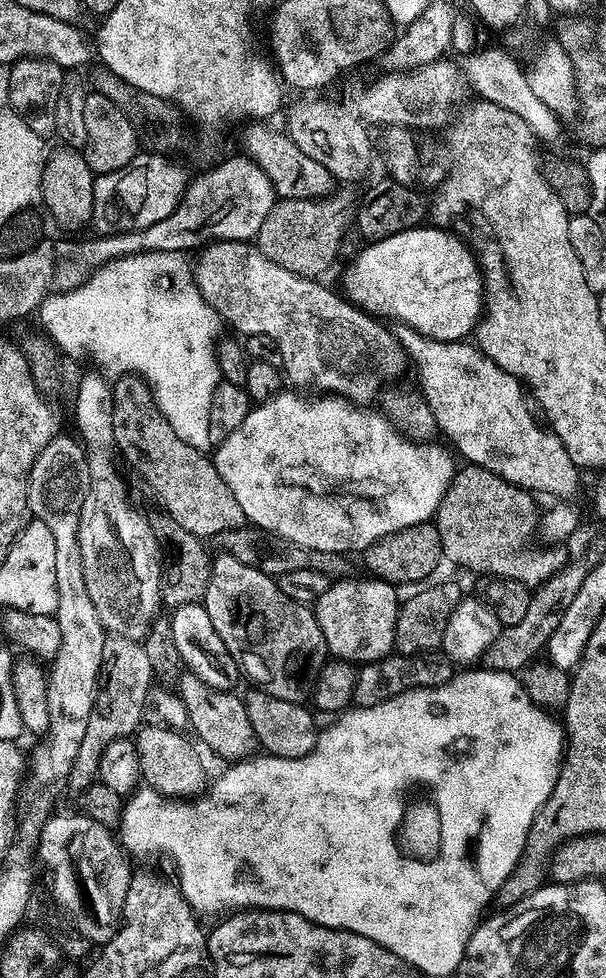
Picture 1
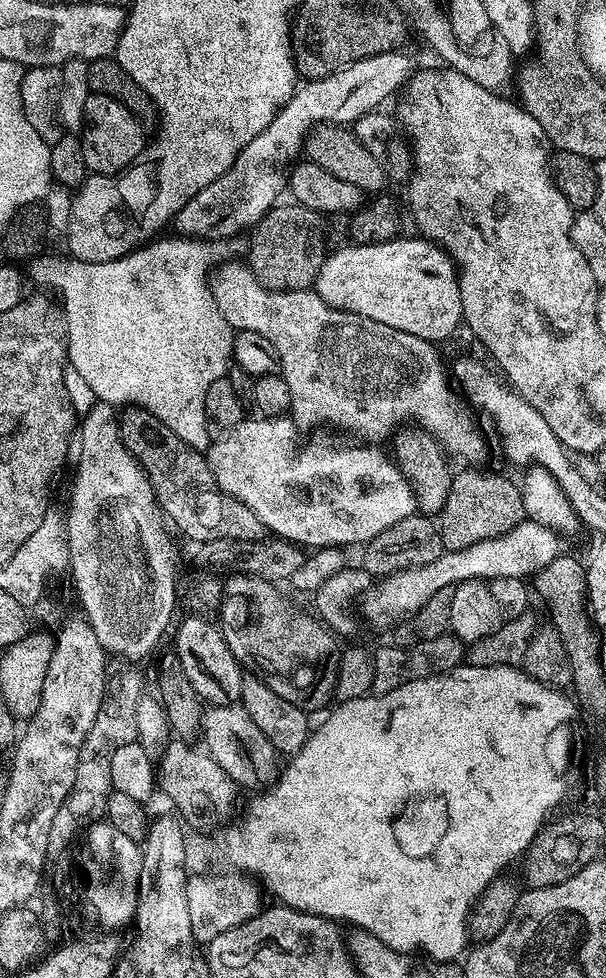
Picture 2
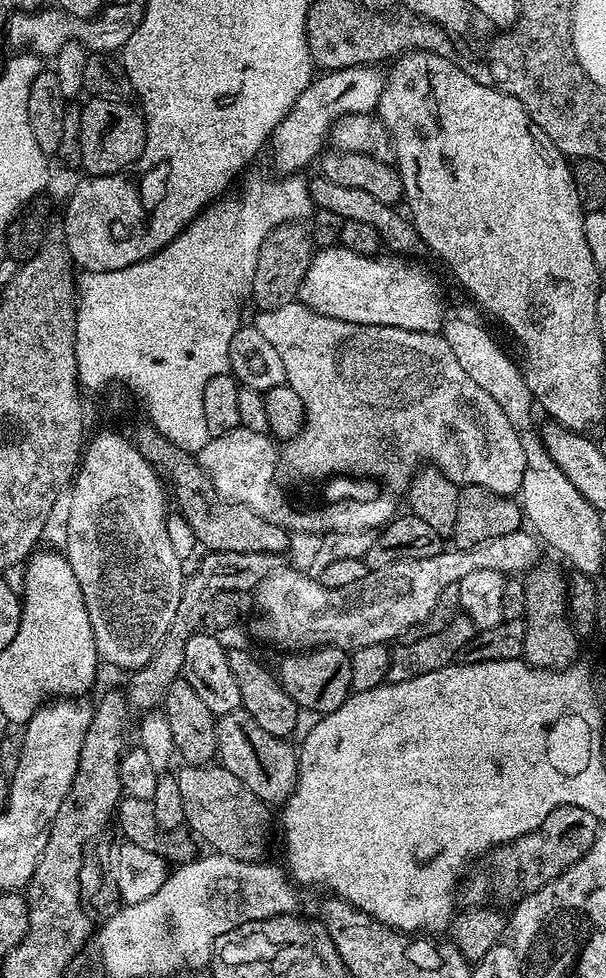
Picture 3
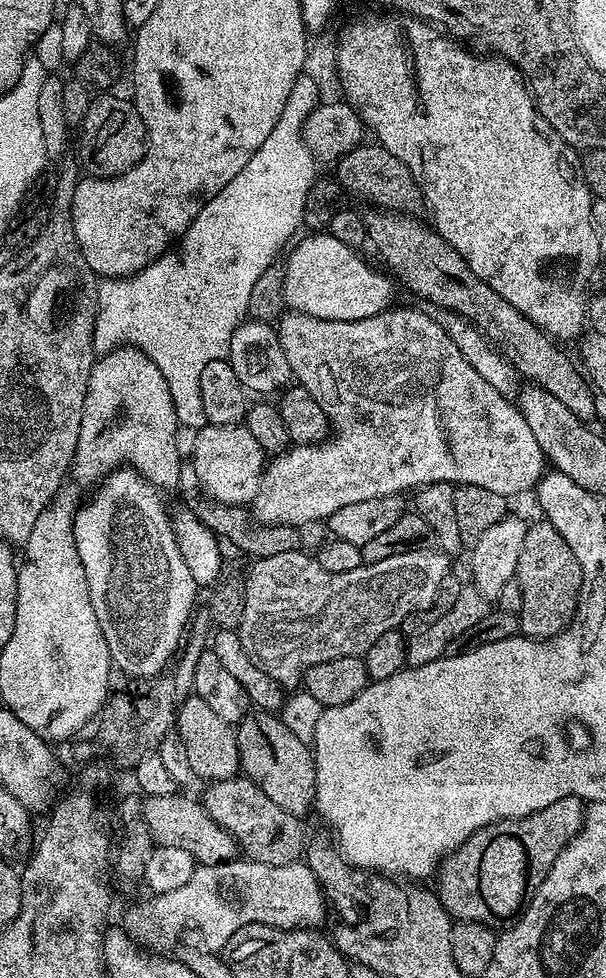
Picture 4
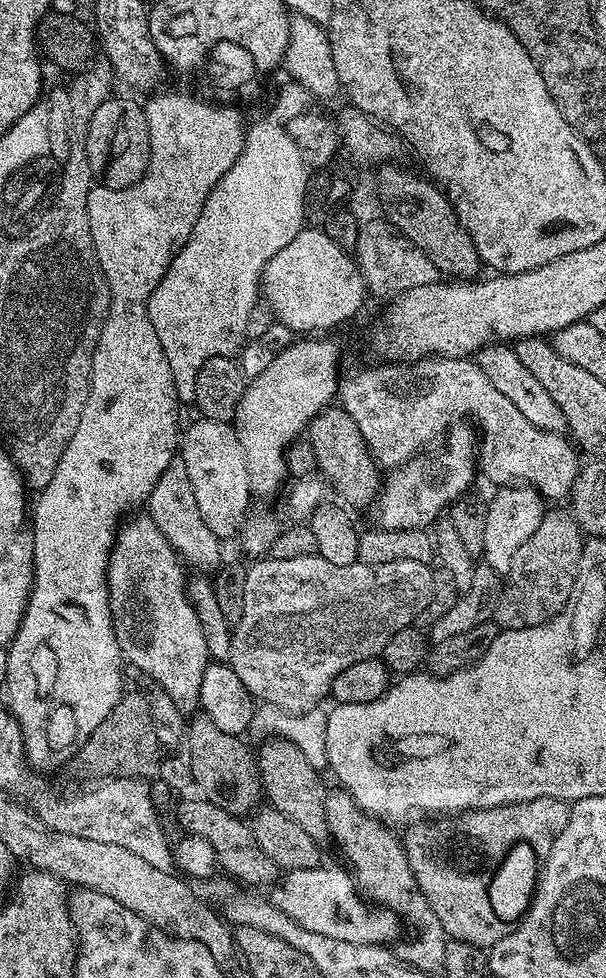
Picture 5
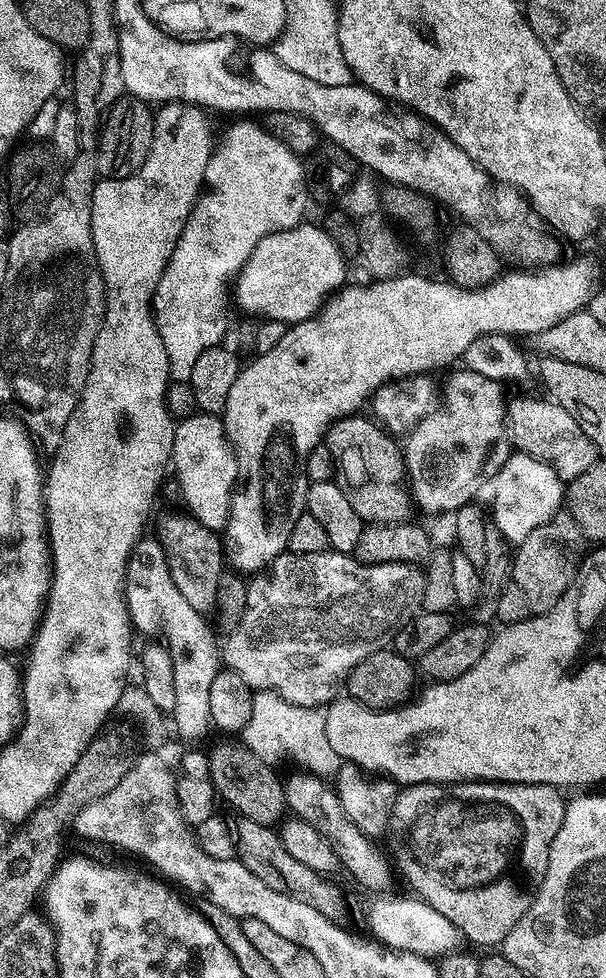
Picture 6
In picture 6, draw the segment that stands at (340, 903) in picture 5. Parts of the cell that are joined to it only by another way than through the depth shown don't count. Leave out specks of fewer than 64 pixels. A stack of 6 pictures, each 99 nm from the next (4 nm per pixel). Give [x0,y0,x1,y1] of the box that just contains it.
[368,898,462,958]

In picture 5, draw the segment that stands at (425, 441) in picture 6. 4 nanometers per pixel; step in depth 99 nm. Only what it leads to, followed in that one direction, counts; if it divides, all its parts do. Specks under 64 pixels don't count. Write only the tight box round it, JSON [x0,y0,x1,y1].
[374,422,478,530]

